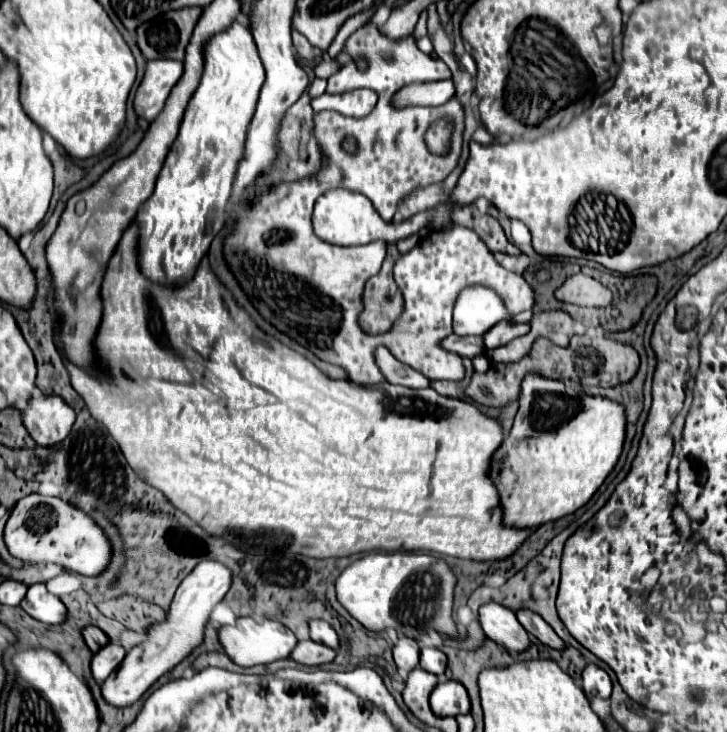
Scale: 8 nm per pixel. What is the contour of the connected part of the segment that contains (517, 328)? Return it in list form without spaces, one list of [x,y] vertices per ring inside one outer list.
[[[498,322],[494,324],[488,332],[482,334],[484,340],[484,348],[486,350],[494,350],[498,346],[504,346],[504,342],[510,342],[516,336],[528,334],[530,324],[510,324],[510,322]]]

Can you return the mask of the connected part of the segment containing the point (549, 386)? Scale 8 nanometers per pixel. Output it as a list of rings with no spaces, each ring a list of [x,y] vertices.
[[[538,374],[526,376],[522,382],[520,408],[514,418],[514,426],[496,448],[490,462],[490,480],[498,490],[502,506],[502,524],[510,528],[538,528],[584,506],[616,466],[624,436],[626,416],[618,402],[600,396],[574,394],[574,388],[560,380],[546,380]]]

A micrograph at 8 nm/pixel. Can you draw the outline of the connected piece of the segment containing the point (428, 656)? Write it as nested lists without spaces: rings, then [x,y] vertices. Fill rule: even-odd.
[[[422,648],[420,650],[420,668],[440,676],[446,670],[446,654],[438,648]]]

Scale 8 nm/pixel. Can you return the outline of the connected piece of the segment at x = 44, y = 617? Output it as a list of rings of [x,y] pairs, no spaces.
[[[32,584],[20,606],[36,620],[46,624],[60,624],[66,618],[66,608],[62,600],[46,590],[46,584]]]

